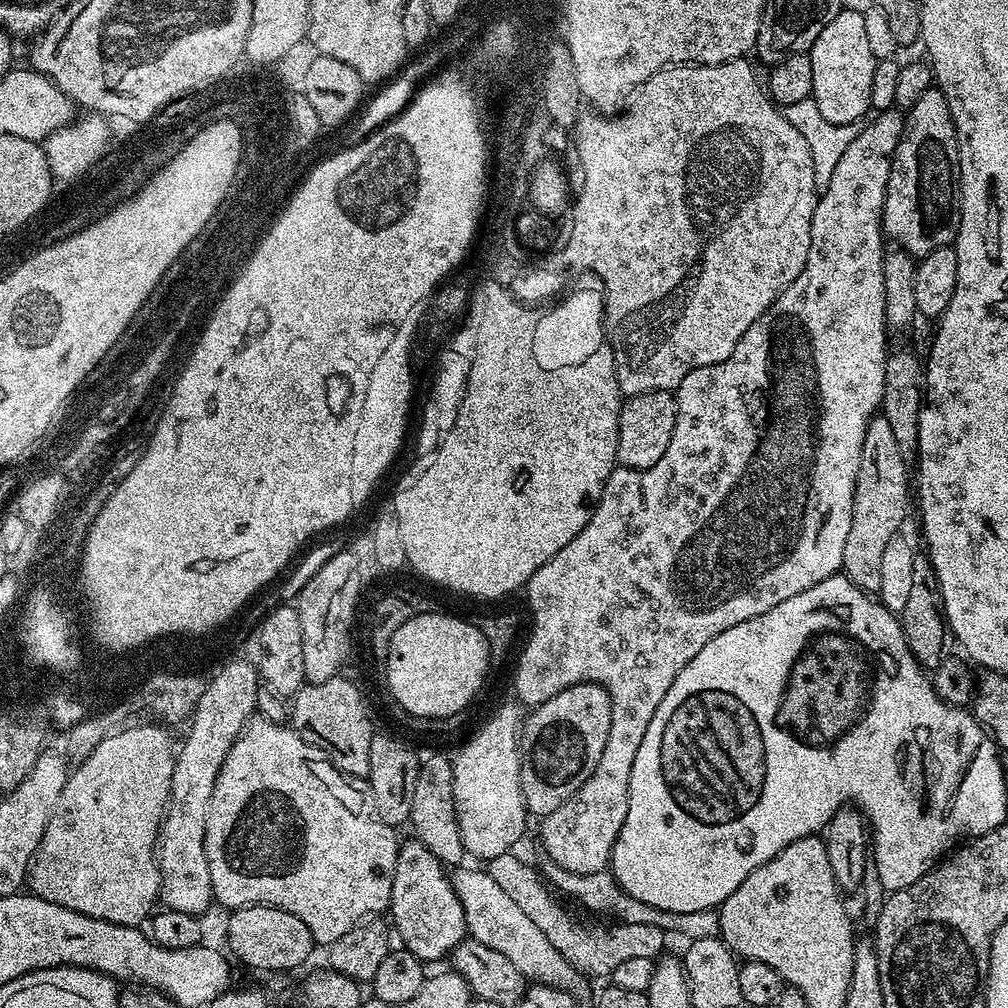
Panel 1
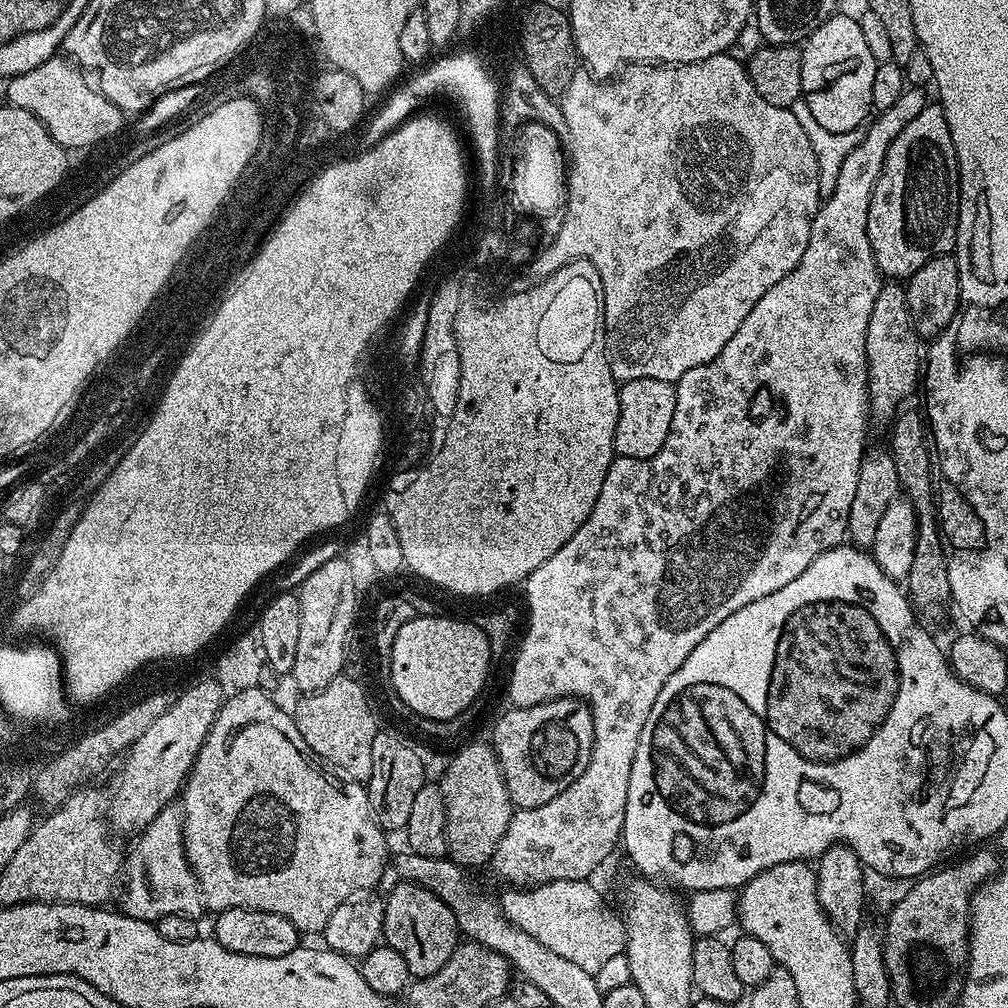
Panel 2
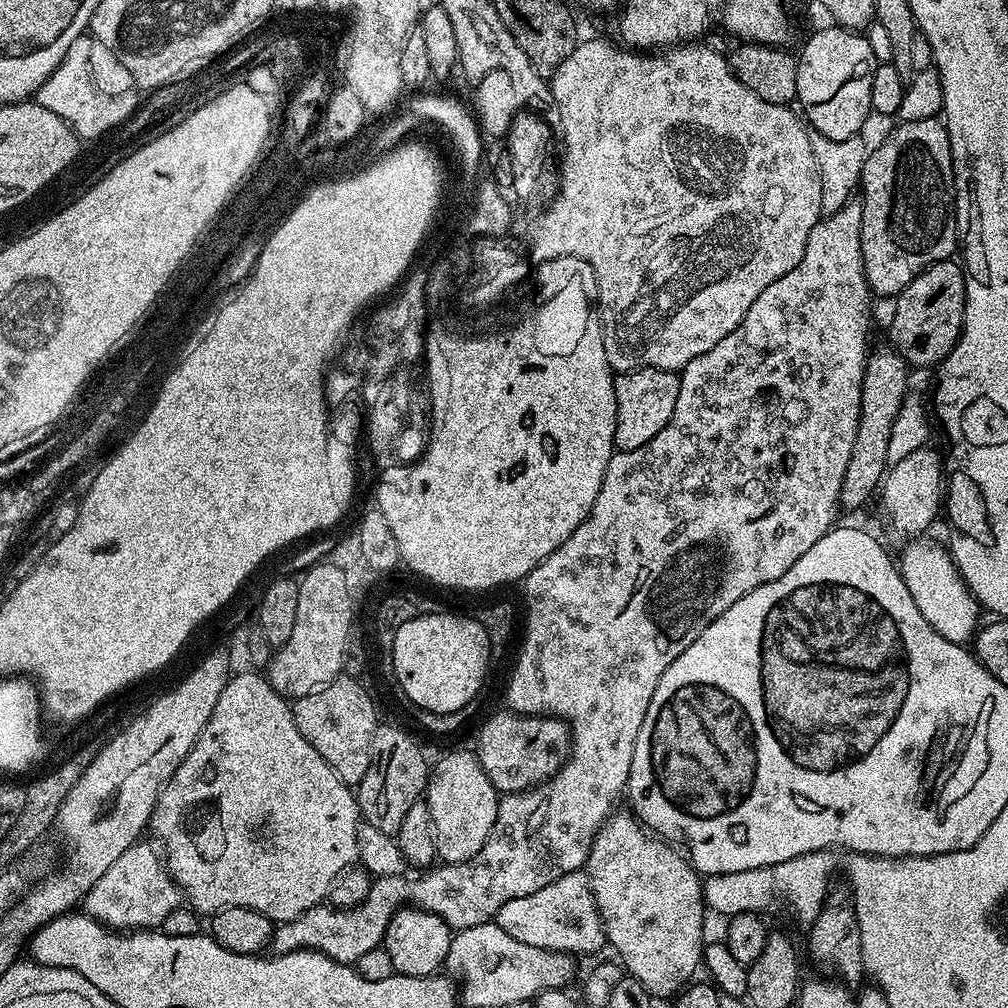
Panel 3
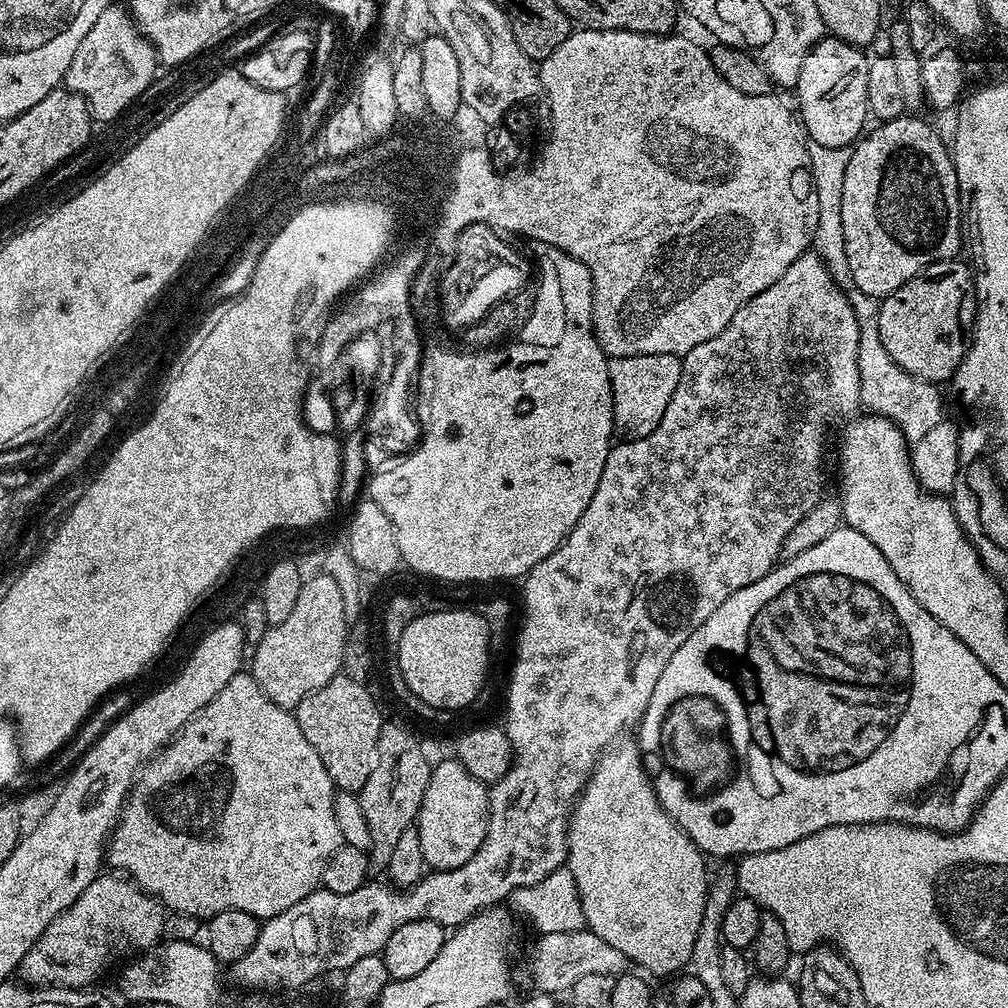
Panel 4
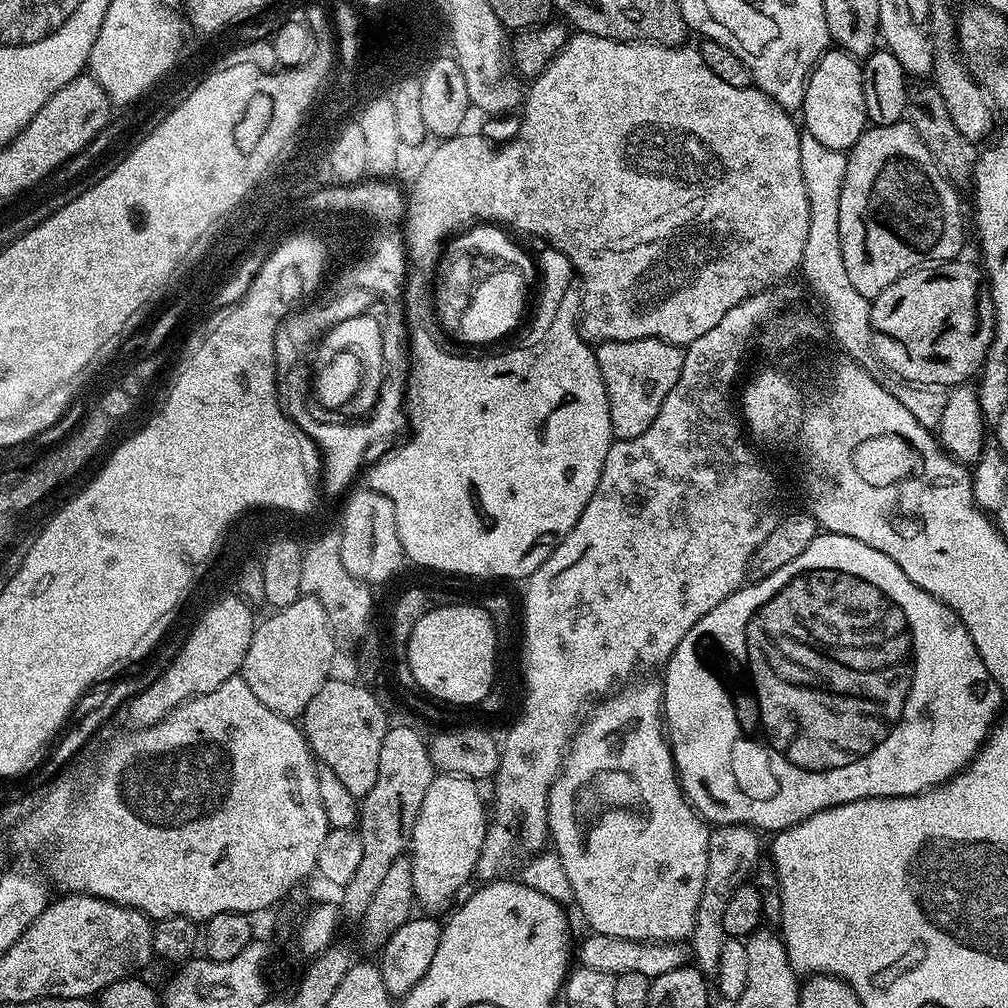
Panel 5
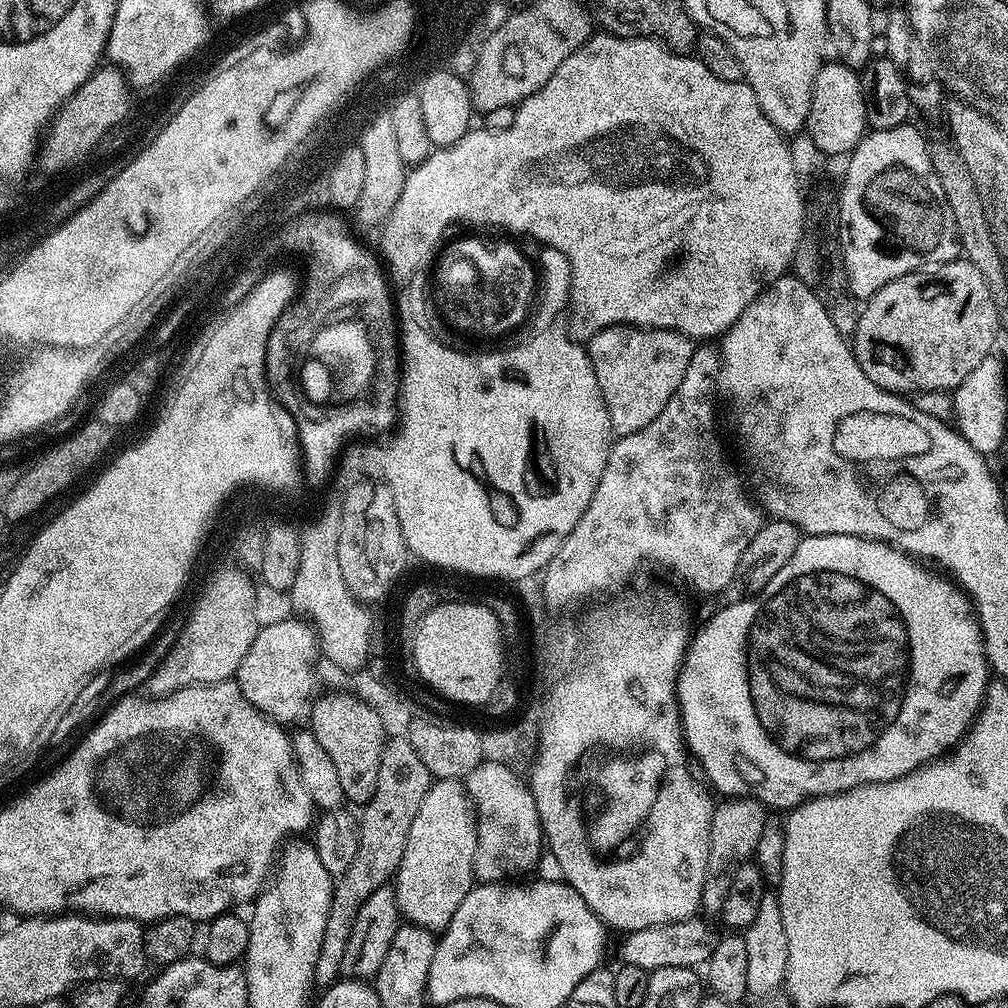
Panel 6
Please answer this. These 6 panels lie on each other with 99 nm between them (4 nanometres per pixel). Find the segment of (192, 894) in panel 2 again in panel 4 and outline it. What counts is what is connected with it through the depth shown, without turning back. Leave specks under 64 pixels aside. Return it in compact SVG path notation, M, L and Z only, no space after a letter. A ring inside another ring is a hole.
M101 874L26 950L18 969L26 983L36 988L91 989L119 960L127 961L161 943L166 909L155 896L143 892L124 874Z

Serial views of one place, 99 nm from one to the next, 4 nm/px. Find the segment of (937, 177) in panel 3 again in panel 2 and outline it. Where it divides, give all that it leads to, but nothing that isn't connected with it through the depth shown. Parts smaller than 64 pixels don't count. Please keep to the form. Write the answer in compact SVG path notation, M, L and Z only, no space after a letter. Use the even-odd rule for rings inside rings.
M925 103L922 114L890 142L882 170L870 198L868 211L868 237L874 262L888 278L907 278L933 256L946 256L955 249L956 227L960 224L960 174L956 171L956 151L950 138L950 126L939 103Z

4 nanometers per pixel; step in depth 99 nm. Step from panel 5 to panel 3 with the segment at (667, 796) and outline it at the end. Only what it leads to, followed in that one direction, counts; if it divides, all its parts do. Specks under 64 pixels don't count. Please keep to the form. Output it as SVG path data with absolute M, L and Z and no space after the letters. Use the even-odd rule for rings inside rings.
M617 811L598 830L588 855L586 873L600 912L607 943L617 952L627 975L638 978L653 998L677 995L693 979L702 964L704 937L704 886L702 877L687 859L671 852L663 839L645 828L635 815Z

